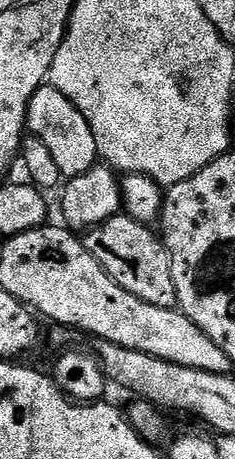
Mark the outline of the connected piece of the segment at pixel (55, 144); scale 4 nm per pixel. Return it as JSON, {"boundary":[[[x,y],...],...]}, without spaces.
{"boundary":[[[42,87],[34,94],[28,104],[26,129],[31,136],[42,139],[42,143],[50,147],[50,155],[54,155],[58,171],[62,171],[65,179],[82,175],[97,164],[94,131],[90,131],[90,123],[82,115],[82,111],[78,111],[78,107],[74,107],[74,103],[70,103],[70,99],[62,95],[62,91]]]}

